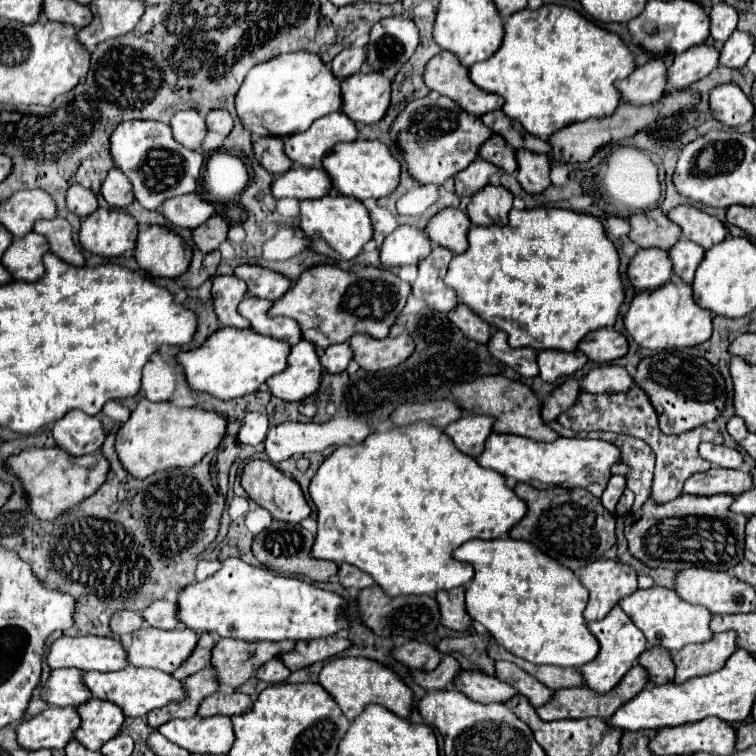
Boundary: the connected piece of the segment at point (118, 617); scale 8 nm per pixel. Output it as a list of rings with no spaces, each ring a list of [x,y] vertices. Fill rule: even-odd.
[[[132,610],[116,612],[116,614],[110,618],[110,630],[112,630],[116,636],[132,634],[132,632],[138,630],[142,624],[144,624],[142,616],[140,616],[138,612],[132,612]]]

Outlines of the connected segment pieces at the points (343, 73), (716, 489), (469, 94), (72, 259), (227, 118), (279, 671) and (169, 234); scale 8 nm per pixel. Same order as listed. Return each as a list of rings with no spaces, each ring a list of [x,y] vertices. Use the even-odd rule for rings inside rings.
[[[346,48],[332,60],[332,72],[338,78],[348,78],[356,74],[366,62],[366,48]]]
[[[710,468],[708,472],[698,472],[690,476],[684,484],[686,494],[712,496],[712,494],[732,494],[738,496],[752,488],[752,476],[744,470],[722,470]]]
[[[448,50],[440,52],[428,62],[424,80],[430,90],[458,100],[458,104],[462,104],[462,108],[466,108],[466,112],[472,112],[474,116],[484,116],[486,112],[500,110],[504,106],[504,98],[478,88],[470,80],[468,66],[464,66]]]
[[[64,218],[54,220],[38,220],[34,226],[34,232],[46,236],[50,240],[50,250],[74,266],[84,266],[84,254],[72,240],[72,226]]]
[[[210,110],[206,116],[206,124],[210,132],[220,132],[228,136],[232,130],[232,116],[228,110]]]
[[[270,660],[262,668],[258,668],[258,672],[256,672],[256,678],[258,680],[272,682],[272,684],[286,682],[288,676],[290,676],[290,670],[286,670],[286,666],[280,660]]]
[[[146,226],[136,240],[136,260],[150,276],[178,278],[192,260],[192,250],[184,240],[166,226]]]

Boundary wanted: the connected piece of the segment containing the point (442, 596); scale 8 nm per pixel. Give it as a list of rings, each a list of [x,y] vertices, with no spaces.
[[[454,588],[436,594],[442,626],[450,630],[468,630],[472,626],[472,620],[470,616],[466,616],[466,608],[462,600],[464,600],[464,588]]]

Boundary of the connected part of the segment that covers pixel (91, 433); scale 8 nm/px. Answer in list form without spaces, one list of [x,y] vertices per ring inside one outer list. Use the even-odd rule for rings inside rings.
[[[68,412],[62,420],[56,420],[52,434],[56,444],[72,456],[92,454],[104,442],[102,422],[84,412]]]

